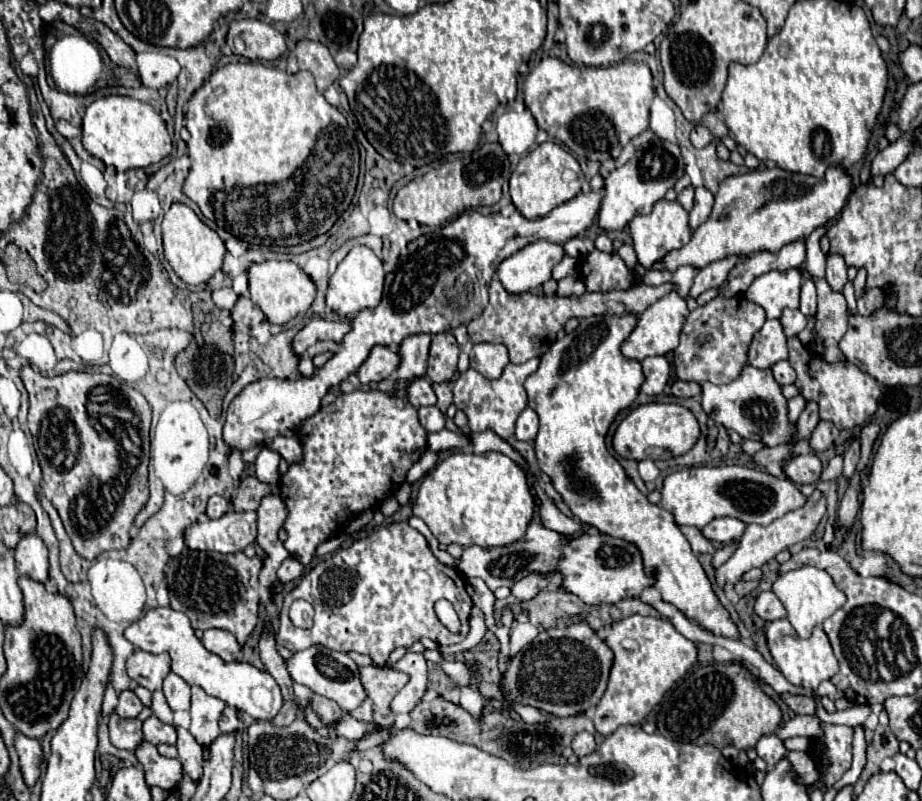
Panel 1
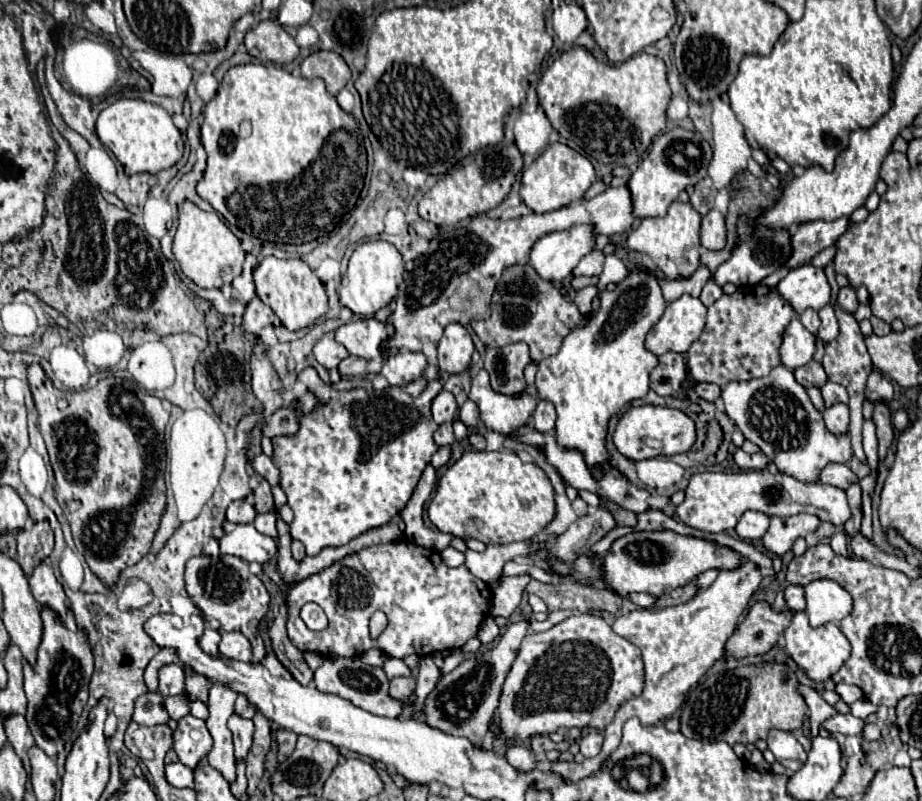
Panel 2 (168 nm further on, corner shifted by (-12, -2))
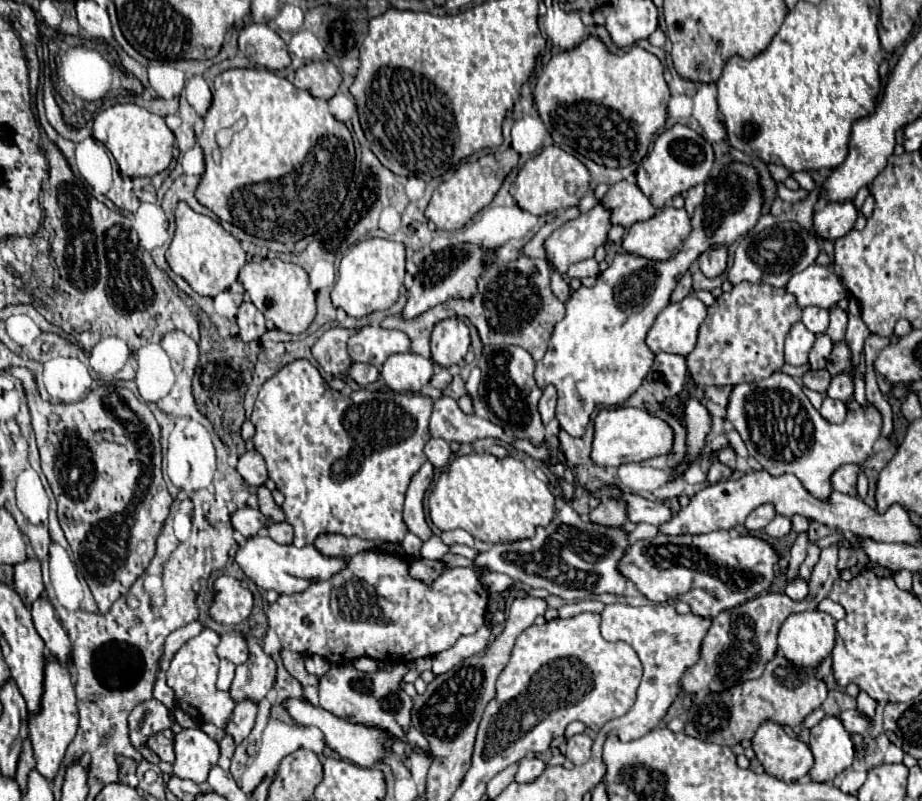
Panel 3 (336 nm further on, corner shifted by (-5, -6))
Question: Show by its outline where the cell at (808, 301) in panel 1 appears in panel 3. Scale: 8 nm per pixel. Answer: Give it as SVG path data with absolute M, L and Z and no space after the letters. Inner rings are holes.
M817 333L817 343L813 345L809 353L809 365L813 371L819 371L825 367L831 353L831 339L827 333Z

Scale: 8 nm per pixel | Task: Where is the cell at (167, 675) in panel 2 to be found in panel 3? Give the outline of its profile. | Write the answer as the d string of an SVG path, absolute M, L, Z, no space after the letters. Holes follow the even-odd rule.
M163 671L157 675L157 683L155 683L155 689L153 689L153 697L157 701L161 701L169 709L175 707L175 695L173 695L173 689L165 683L165 673Z

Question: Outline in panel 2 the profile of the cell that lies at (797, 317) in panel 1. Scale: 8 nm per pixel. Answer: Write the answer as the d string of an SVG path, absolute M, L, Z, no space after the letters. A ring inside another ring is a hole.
M808 309L808 311L804 311L804 315L800 315L800 323L802 323L808 331L816 333L818 327L820 327L820 317L818 317L818 313L816 313L814 309Z

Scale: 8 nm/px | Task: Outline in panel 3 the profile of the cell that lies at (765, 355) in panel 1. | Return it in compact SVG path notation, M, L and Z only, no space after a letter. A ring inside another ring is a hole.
M801 321L795 323L785 341L785 361L789 365L805 365L813 343L815 343L815 333L811 333Z

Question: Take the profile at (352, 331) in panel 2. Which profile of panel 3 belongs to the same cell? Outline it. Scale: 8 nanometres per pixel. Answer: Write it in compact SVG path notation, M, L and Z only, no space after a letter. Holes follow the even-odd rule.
M363 327L357 335L349 339L349 355L353 361L383 367L387 357L393 353L405 353L411 349L411 339L397 329L383 327Z

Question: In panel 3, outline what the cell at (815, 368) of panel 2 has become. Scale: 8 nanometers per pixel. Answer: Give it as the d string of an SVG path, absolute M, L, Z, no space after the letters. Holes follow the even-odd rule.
M827 369L825 371L807 371L803 375L803 385L807 385L813 391L819 391L819 393L825 393L829 383L831 383L831 375Z

